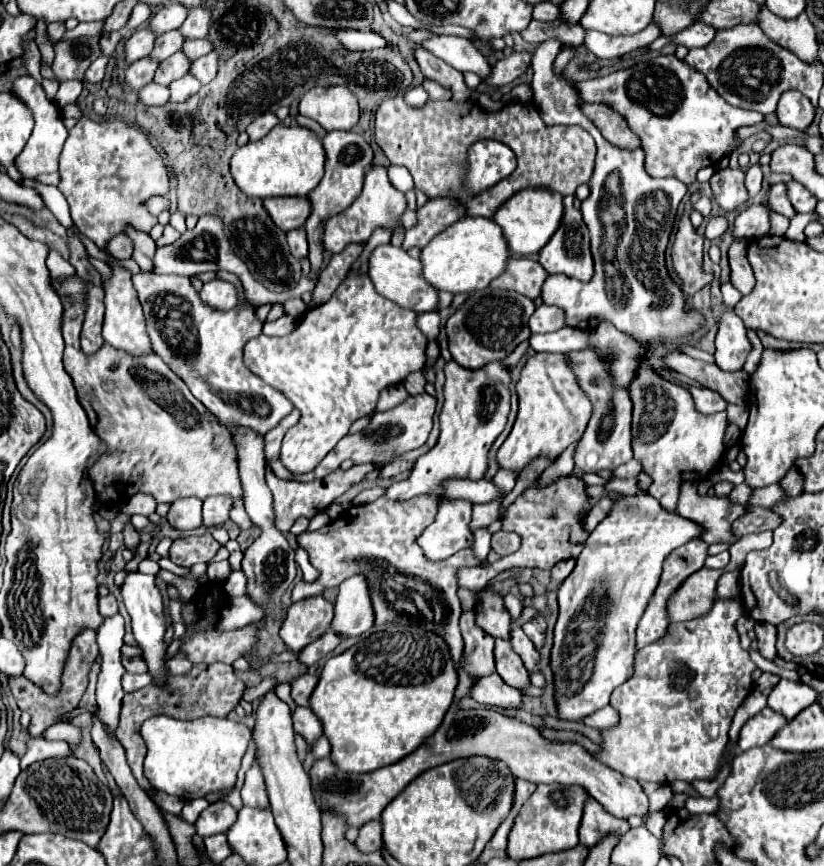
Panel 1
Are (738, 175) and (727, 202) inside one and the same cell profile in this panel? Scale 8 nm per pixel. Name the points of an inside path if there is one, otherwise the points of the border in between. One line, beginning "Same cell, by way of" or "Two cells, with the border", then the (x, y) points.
Same cell, by way of (727, 187)

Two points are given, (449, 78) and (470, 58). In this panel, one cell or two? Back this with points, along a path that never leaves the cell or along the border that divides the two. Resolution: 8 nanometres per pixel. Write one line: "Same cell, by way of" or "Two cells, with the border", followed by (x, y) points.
Two cells, with the border (421, 47), (433, 53), (437, 58), (444, 60), (455, 70), (463, 73)

